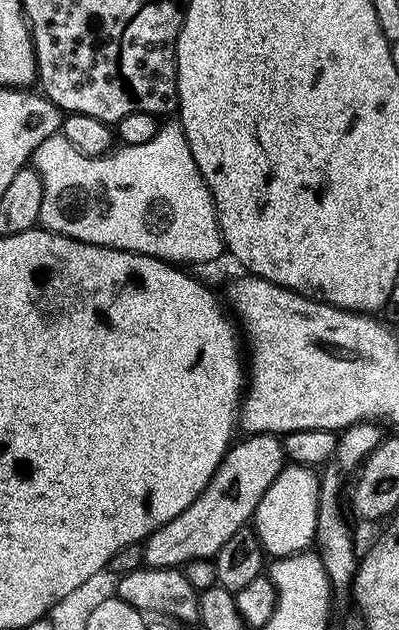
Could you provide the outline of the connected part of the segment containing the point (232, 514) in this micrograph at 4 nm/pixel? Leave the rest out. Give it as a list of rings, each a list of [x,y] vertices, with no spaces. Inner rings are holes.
[[[250,434],[247,440],[231,443],[218,469],[195,500],[189,501],[174,518],[146,537],[141,545],[147,568],[176,568],[194,560],[214,558],[232,534],[251,523],[268,486],[287,463],[282,440],[274,434]]]

